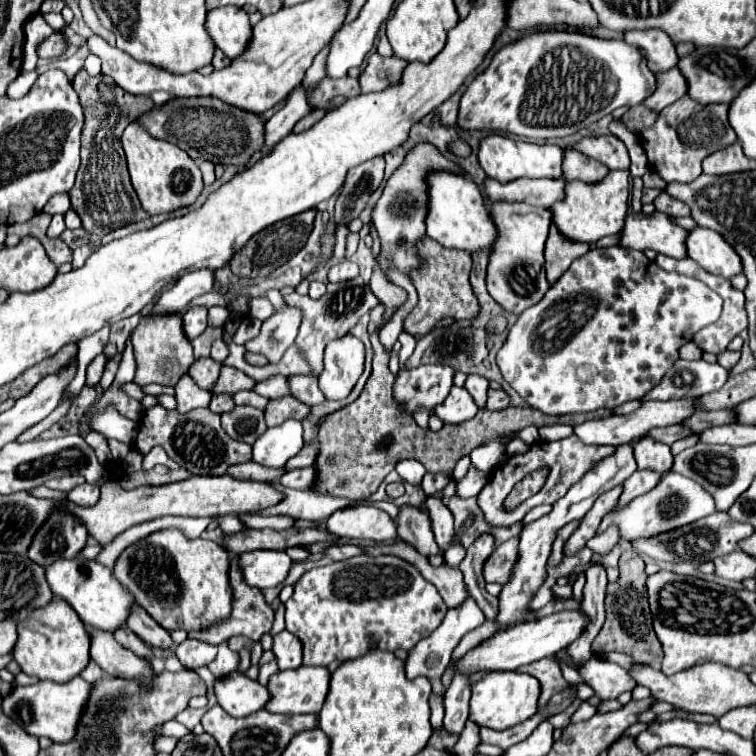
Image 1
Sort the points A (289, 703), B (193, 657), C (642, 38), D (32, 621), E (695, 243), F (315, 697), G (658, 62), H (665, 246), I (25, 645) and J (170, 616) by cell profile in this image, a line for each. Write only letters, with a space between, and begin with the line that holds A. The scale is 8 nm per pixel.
A F
B
C G
D I
E
H
J

